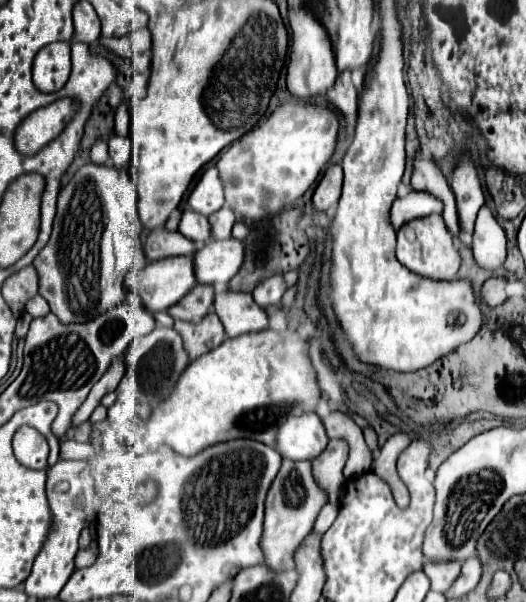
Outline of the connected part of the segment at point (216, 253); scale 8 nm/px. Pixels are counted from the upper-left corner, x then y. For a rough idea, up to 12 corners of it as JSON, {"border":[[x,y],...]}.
{"border":[[241,240],[195,252],[199,284],[225,286],[245,260]]}

